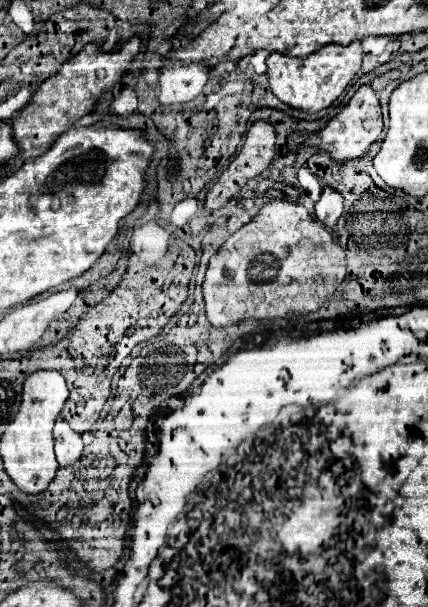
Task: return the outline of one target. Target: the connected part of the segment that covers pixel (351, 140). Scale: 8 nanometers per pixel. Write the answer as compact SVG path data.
M364 84L358 88L358 92L352 96L352 100L342 108L342 112L324 124L324 128L306 134L304 146L326 152L332 158L332 162L344 164L344 162L350 162L350 160L356 160L356 158L368 154L370 146L380 138L382 128L384 128L384 124L382 124L382 110L380 110L378 96L374 94L374 90L368 84Z

